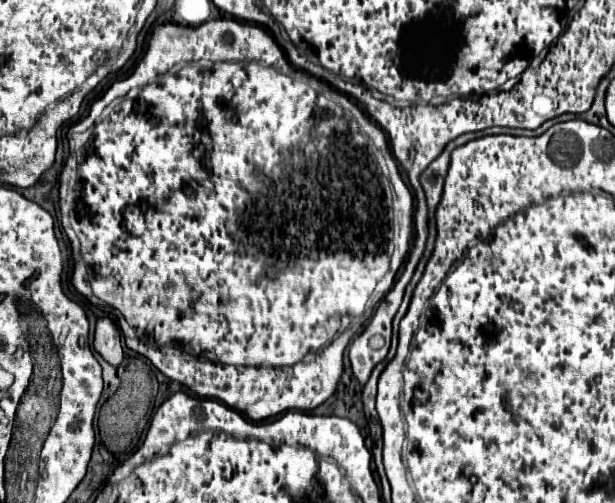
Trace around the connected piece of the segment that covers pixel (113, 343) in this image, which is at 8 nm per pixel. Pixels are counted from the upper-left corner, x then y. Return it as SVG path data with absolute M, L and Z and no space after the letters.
M99 317L95 325L95 351L113 367L121 365L123 361L123 347L121 347L121 331L111 317Z

